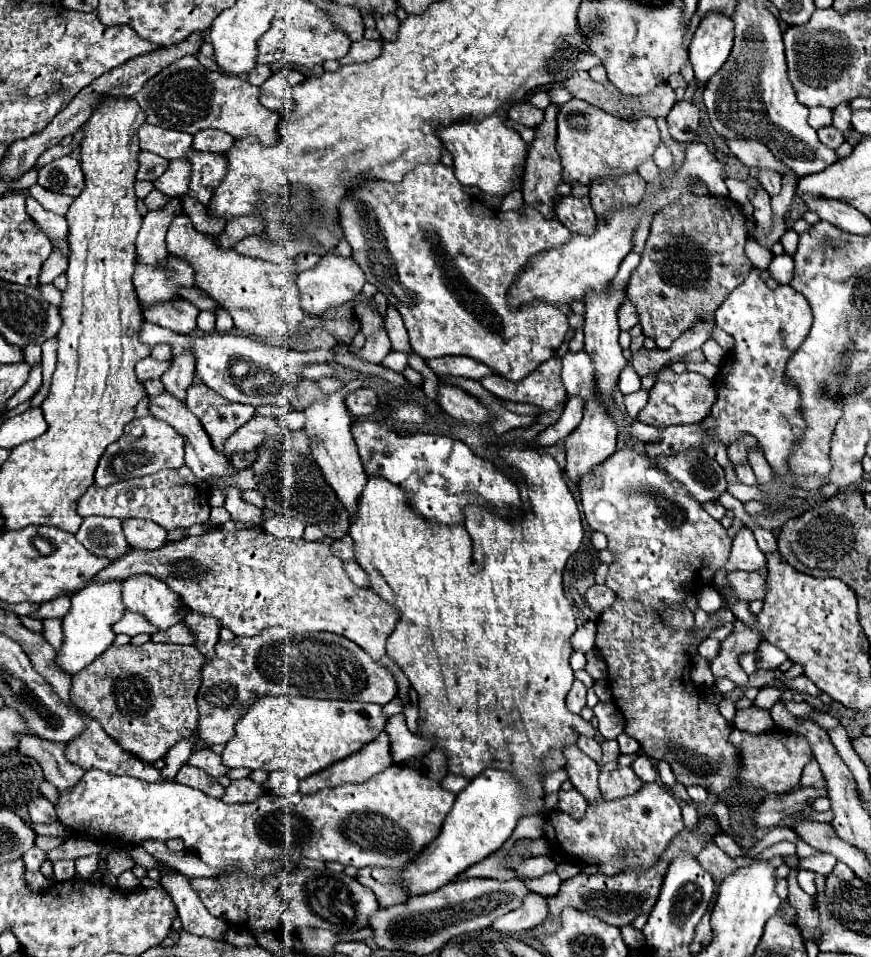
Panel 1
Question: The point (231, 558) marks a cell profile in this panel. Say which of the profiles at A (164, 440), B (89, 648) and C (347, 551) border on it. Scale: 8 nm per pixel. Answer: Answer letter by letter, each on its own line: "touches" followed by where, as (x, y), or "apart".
A: apart
B: touches (105, 581)
C: touches (334, 554)

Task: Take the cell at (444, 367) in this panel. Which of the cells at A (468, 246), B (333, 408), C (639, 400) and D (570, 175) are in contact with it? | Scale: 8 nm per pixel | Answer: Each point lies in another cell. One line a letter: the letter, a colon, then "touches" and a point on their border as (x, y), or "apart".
A: touches (464, 355)
B: apart
C: apart
D: apart

